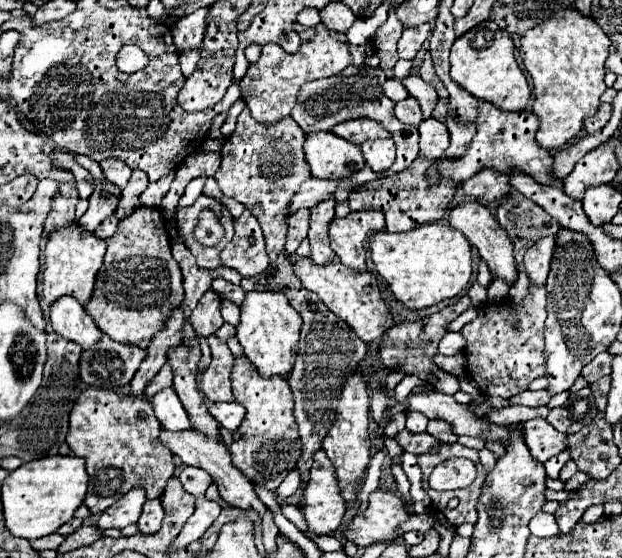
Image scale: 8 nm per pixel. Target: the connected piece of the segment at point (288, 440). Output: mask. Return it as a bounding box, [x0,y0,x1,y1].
[228,357,300,491]

